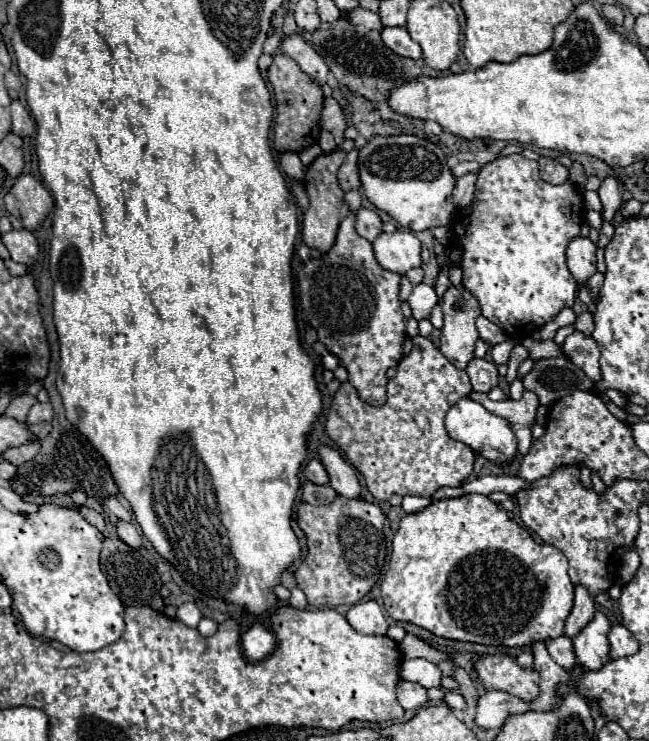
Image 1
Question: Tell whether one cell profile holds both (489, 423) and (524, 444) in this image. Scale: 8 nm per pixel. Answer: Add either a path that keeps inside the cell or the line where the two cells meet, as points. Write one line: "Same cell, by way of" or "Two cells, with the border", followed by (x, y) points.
Two cells, with the border (467, 397), (471, 398), (474, 402), (478, 402), (478, 404), (482, 404), (492, 414), (497, 414), (510, 421), (518, 439), (518, 452)

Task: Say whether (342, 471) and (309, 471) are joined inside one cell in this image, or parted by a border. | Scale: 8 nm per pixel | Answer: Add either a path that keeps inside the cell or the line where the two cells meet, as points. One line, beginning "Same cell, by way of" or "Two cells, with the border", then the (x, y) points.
Two cells, with the border (319, 459), (322, 461), (324, 468), (326, 468), (326, 470), (328, 471), (330, 477), (329, 484)

